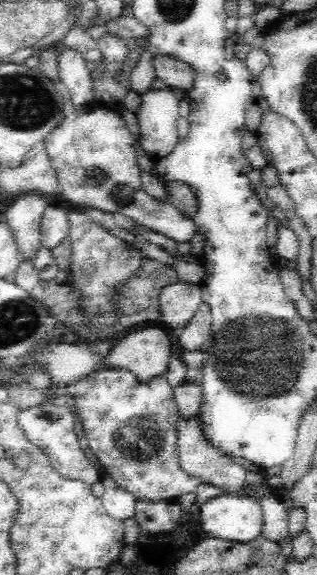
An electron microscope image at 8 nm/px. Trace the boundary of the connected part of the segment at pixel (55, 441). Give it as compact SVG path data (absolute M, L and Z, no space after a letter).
M44 403L42 407L34 407L28 411L22 411L20 415L16 415L16 425L20 429L20 433L26 435L26 439L38 447L54 465L54 469L64 477L64 479L78 479L88 483L90 487L94 483L100 483L102 477L98 473L98 469L94 467L94 463L86 457L82 445L80 445L80 437L76 433L76 419L72 415L72 409L68 405L56 405L56 403Z

